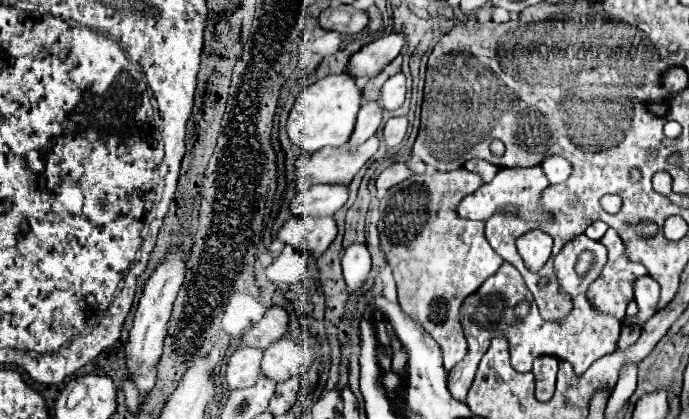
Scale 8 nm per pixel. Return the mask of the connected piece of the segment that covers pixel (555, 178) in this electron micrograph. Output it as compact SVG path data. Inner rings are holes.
M548 157L542 163L542 171L548 177L550 185L556 185L556 183L564 183L570 177L572 167L564 157Z

